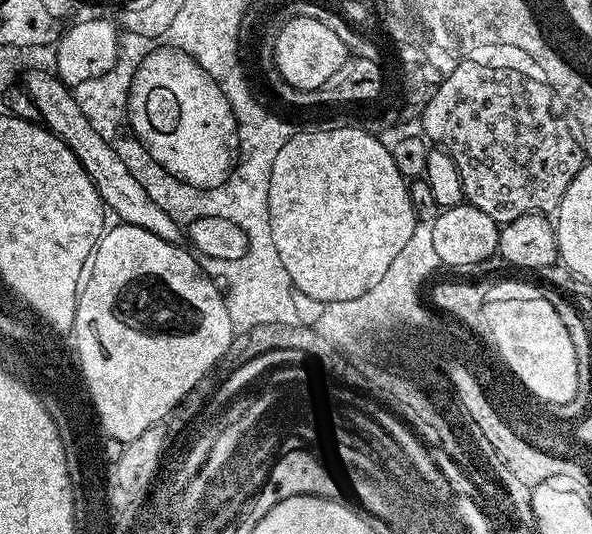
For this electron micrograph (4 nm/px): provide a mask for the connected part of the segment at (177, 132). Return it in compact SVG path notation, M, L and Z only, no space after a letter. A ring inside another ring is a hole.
M167 47L152 57L147 57L140 65L133 78L133 84L129 90L129 118L128 126L131 128L132 134L141 140L141 144L148 148L152 148L157 155L160 163L165 163L168 171L177 171L185 179L197 182L199 185L212 185L213 182L223 178L224 171L233 171L235 164L239 159L237 150L237 122L233 116L231 105L227 101L227 97L223 97L223 89L219 89L215 81L205 79L205 75L200 75L203 69L192 60L192 57L185 51L179 50L178 47Z

